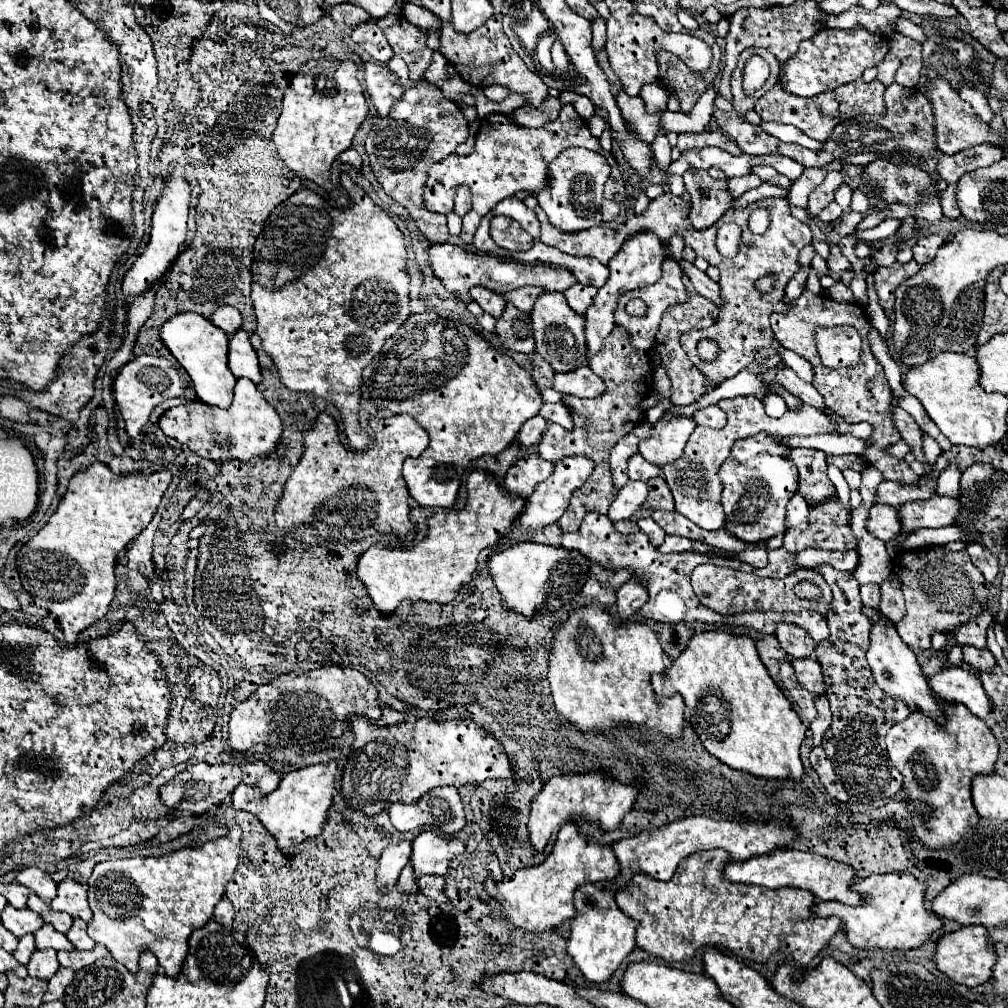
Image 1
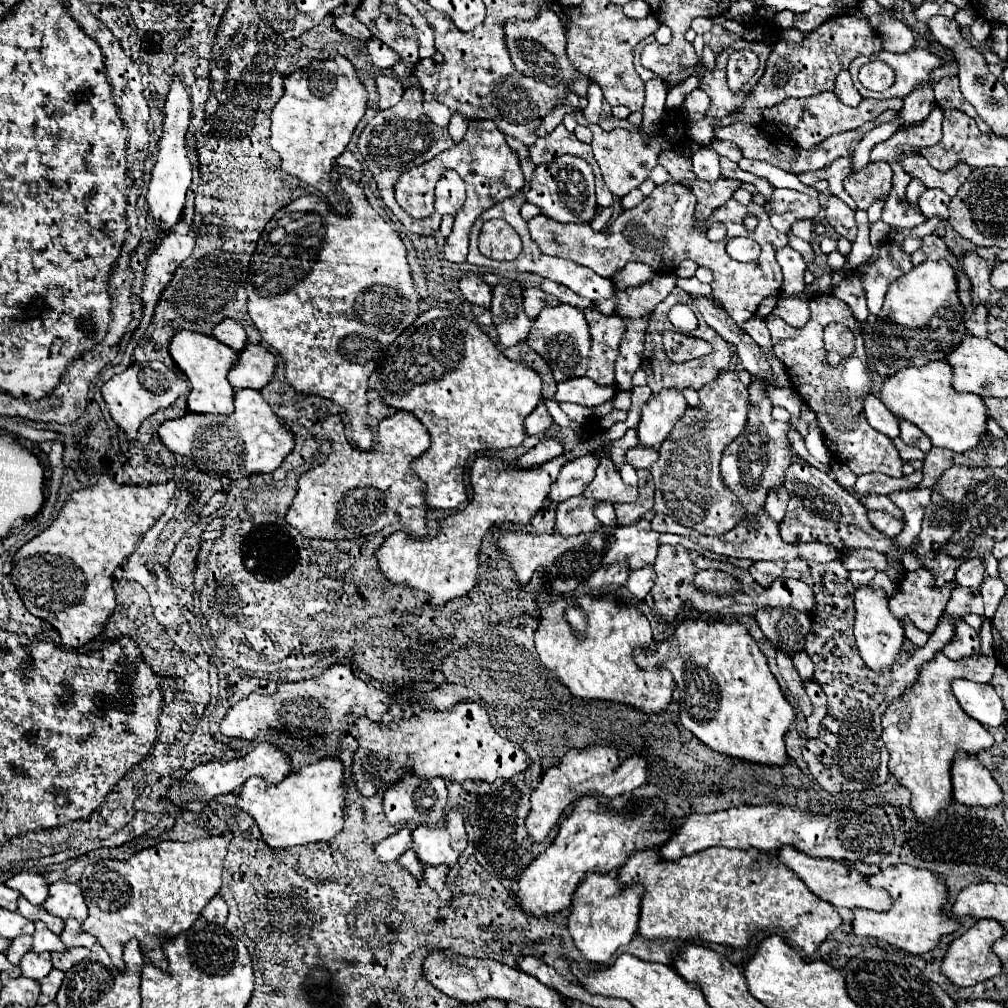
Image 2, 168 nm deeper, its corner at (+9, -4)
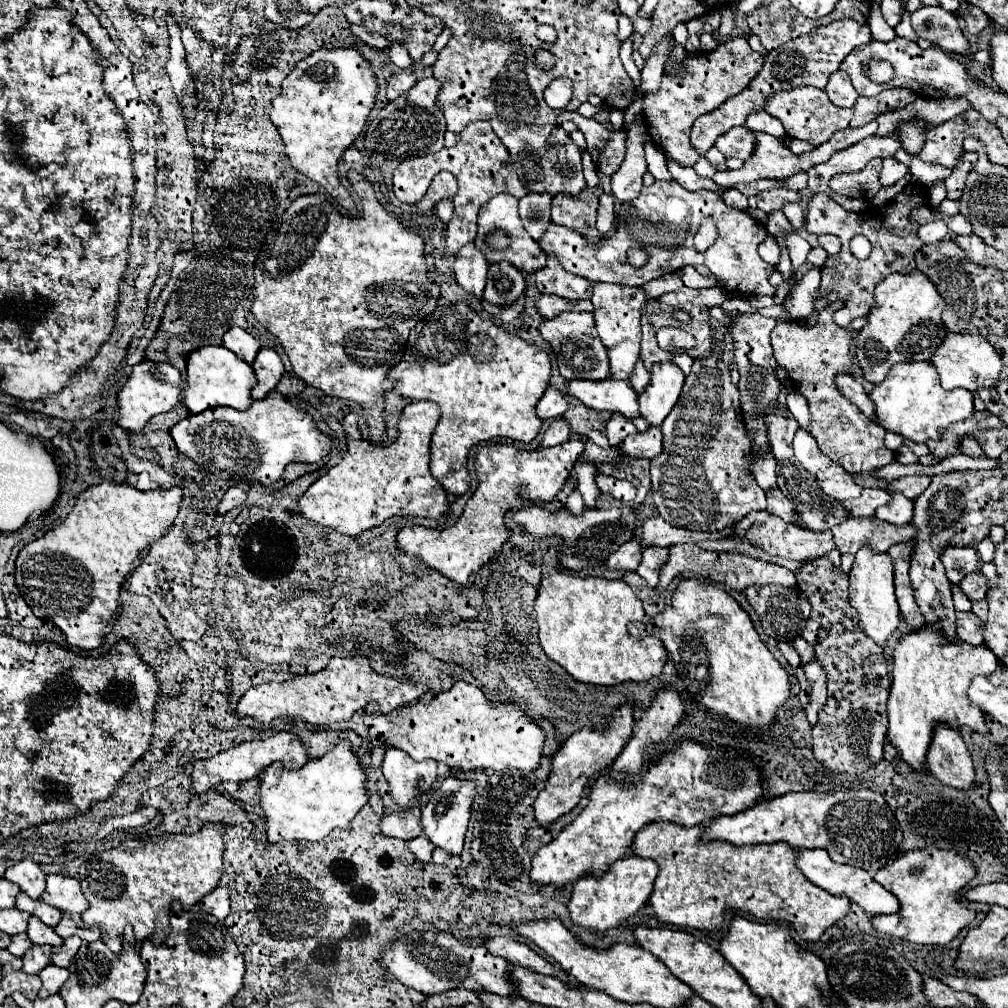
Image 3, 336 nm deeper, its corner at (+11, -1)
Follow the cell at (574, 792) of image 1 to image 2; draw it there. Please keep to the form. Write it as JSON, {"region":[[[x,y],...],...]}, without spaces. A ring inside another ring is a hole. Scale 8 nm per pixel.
{"region":[[[592,744],[582,750],[568,750],[558,766],[544,772],[542,782],[532,794],[532,810],[526,818],[528,834],[536,842],[542,842],[550,834],[550,830],[558,824],[558,818],[562,816],[564,808],[574,804],[582,794],[601,794],[612,799],[646,782],[646,758],[630,756],[620,766],[618,764],[620,764],[618,750],[614,750],[612,746]]]}

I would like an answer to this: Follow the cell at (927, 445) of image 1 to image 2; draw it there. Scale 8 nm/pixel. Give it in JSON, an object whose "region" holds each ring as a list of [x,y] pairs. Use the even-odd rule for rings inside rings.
{"region":[[[916,470],[910,476],[902,476],[902,478],[890,478],[886,474],[864,474],[856,480],[854,488],[860,496],[866,496],[866,494],[892,494],[892,492],[900,492],[900,490],[918,488],[920,480],[922,480],[920,470]]]}

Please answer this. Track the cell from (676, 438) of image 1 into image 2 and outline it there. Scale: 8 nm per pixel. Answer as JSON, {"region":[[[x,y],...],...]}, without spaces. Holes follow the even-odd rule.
{"region":[[[660,390],[642,408],[642,418],[638,424],[638,440],[642,446],[658,448],[662,440],[670,434],[676,420],[684,414],[686,400],[678,390]]]}

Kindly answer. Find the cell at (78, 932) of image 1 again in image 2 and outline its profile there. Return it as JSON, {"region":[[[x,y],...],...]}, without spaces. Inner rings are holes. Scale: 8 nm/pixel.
{"region":[[[66,920],[66,926],[60,934],[60,940],[68,946],[68,948],[74,948],[74,946],[86,946],[86,948],[92,948],[96,944],[96,938],[86,934],[82,930],[82,926],[76,922],[76,920]]]}

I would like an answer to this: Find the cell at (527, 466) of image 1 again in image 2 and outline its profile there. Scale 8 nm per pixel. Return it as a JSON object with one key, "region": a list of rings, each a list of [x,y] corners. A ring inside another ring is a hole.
{"region":[[[548,438],[548,440],[542,440],[540,444],[536,444],[536,448],[528,450],[516,464],[522,468],[524,466],[540,466],[560,454],[564,454],[564,446],[556,438]]]}

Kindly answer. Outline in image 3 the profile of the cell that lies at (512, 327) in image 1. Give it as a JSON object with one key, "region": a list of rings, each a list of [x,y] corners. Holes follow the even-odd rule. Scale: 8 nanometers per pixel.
{"region":[[[494,263],[488,269],[488,283],[484,287],[484,299],[498,307],[516,303],[526,293],[526,279],[510,263]]]}

